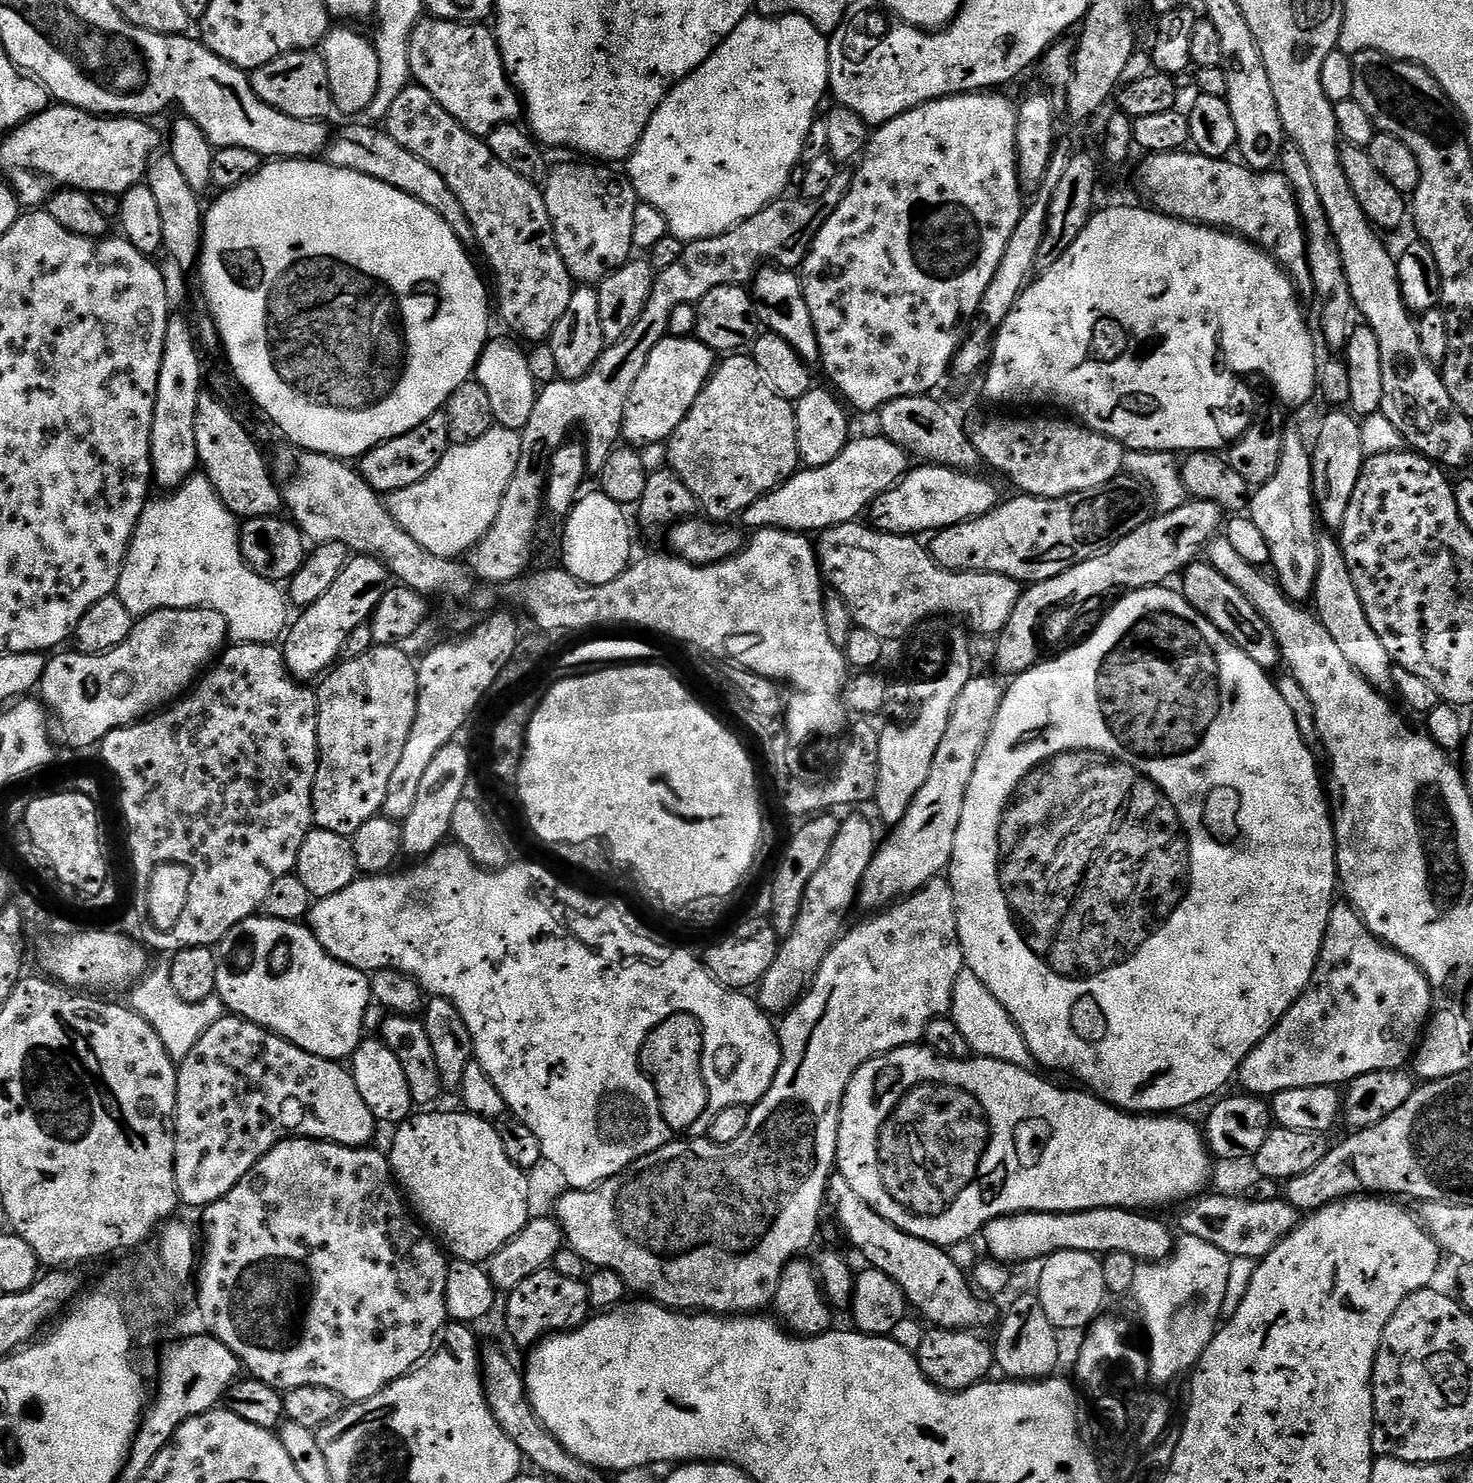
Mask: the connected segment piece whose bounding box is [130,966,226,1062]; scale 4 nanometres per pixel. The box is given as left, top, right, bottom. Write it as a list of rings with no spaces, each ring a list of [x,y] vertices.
[[[164,966],[156,969],[153,967],[131,989],[130,995],[132,995],[132,1001],[130,1001],[132,1011],[146,1018],[150,1026],[154,1026],[158,1038],[162,1038],[166,1050],[176,1062],[184,1060],[186,1054],[194,1050],[198,1038],[202,1038],[202,1034],[206,1034],[206,1030],[210,1030],[210,1026],[214,1026],[214,1022],[218,1022],[226,1014],[225,1006],[217,995],[206,998],[206,1002],[201,1004],[184,1004],[182,998],[178,998],[174,990],[174,982],[170,982],[170,974]]]

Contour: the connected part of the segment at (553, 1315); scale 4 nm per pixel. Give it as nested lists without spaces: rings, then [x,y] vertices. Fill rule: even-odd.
[[[551,1267],[544,1268],[538,1274],[530,1274],[513,1292],[507,1293],[508,1313],[504,1320],[508,1323],[508,1332],[512,1340],[523,1350],[531,1349],[545,1337],[580,1328],[589,1319],[588,1286],[584,1280],[562,1278],[562,1274],[553,1272]]]

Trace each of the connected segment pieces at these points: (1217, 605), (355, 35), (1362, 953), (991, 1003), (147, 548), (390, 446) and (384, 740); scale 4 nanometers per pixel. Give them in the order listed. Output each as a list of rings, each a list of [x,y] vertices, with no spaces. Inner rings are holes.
[[[1193,562],[1184,569],[1182,579],[1182,595],[1187,604],[1194,606],[1194,610],[1198,610],[1202,618],[1222,630],[1222,634],[1226,634],[1243,652],[1250,654],[1250,658],[1254,658],[1258,666],[1272,670],[1276,663],[1281,663],[1280,647],[1274,638],[1274,630],[1270,630],[1266,618],[1258,614],[1254,602],[1250,602],[1250,598],[1246,598],[1246,594],[1242,594],[1242,590],[1238,590],[1238,586],[1230,582],[1230,578],[1222,578],[1222,574],[1218,574],[1218,570],[1214,570],[1206,562]]]
[[[336,26],[324,38],[322,55],[326,62],[326,74],[330,74],[330,94],[332,107],[337,113],[348,116],[344,118],[360,118],[365,115],[374,102],[374,94],[378,94],[378,54],[376,45],[352,26]]]
[[[1347,902],[1333,903],[1332,913],[1328,919],[1328,929],[1324,935],[1322,950],[1312,975],[1312,981],[1308,983],[1307,990],[1301,994],[1298,1002],[1294,1002],[1294,1006],[1290,1006],[1290,1010],[1274,1026],[1274,1030],[1270,1030],[1270,1034],[1266,1034],[1266,1038],[1262,1038],[1262,1042],[1258,1042],[1258,1046],[1254,1046],[1254,1050],[1250,1050],[1248,1057],[1240,1063],[1238,1081],[1240,1080],[1241,1086],[1244,1087],[1241,1089],[1250,1096],[1271,1098],[1282,1090],[1294,1090],[1302,1086],[1344,1086],[1357,1080],[1362,1074],[1403,1069],[1413,1059],[1421,1041],[1422,1033],[1433,1015],[1432,995],[1434,995],[1432,985],[1428,983],[1428,979],[1422,974],[1422,970],[1418,970],[1418,966],[1414,966],[1414,962],[1410,962],[1410,958],[1406,958],[1401,952],[1395,952],[1388,944],[1382,943],[1365,926],[1364,919],[1352,909],[1351,904]]]
[[[967,966],[958,974],[954,982],[954,994],[952,995],[952,1010],[950,1019],[962,1030],[966,1042],[972,1048],[976,1056],[985,1056],[998,1062],[1010,1062],[1019,1068],[1031,1069],[1034,1061],[1030,1050],[1026,1046],[1026,1038],[1018,1030],[1014,1018],[1006,1014],[1006,1006],[982,986],[982,978],[974,974]]]
[[[203,474],[191,475],[184,484],[179,488],[169,491],[162,495],[161,500],[156,498],[149,499],[147,506],[142,510],[142,514],[138,518],[138,526],[132,535],[132,541],[128,547],[128,553],[124,559],[122,566],[122,574],[120,581],[116,587],[115,595],[120,597],[122,606],[126,606],[126,610],[130,610],[130,614],[134,618],[141,616],[149,616],[151,612],[157,612],[163,608],[209,608],[210,610],[218,610],[218,614],[222,614],[222,618],[226,618],[226,626],[228,627],[228,635],[235,643],[238,644],[276,644],[277,641],[285,635],[286,629],[290,624],[290,604],[286,599],[285,593],[280,592],[273,581],[262,578],[258,574],[254,574],[254,570],[250,570],[250,566],[242,558],[242,550],[240,549],[240,524],[238,518],[230,510],[226,510],[226,506],[222,502],[222,498],[218,498],[218,494],[214,490],[214,486],[210,483],[207,476]]]
[[[438,411],[429,420],[422,422],[422,426],[418,426],[392,441],[382,442],[379,448],[372,448],[365,456],[359,457],[358,471],[364,481],[376,492],[387,494],[393,491],[394,485],[396,488],[405,488],[414,486],[414,482],[426,478],[426,474],[430,474],[430,470],[434,470],[437,462],[448,453],[449,447],[450,426],[443,411]],[[392,456],[396,460],[400,460],[404,456],[404,465],[396,464],[392,468]]]
[[[374,646],[358,658],[337,663],[319,681],[319,684],[321,683],[320,688],[315,689],[318,706],[318,750],[320,751],[320,757],[316,763],[316,777],[312,787],[312,822],[316,828],[351,838],[367,820],[381,815],[386,802],[386,789],[390,786],[390,778],[394,775],[395,768],[398,767],[399,759],[402,758],[402,749],[406,747],[406,738],[410,738],[410,726],[414,726],[414,718],[418,710],[418,694],[420,693],[418,690],[418,674],[416,673],[418,664],[415,659],[411,660],[403,652],[404,650],[400,646]]]

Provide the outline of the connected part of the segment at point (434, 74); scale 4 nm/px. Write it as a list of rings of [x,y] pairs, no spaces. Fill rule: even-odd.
[[[424,18],[412,31],[410,38],[412,80],[430,90],[442,110],[453,116],[466,131],[481,138],[488,137],[498,126],[519,121],[522,116],[520,93],[512,87],[512,81],[508,79],[508,71],[504,69],[493,29],[484,27],[488,26],[483,23],[459,24],[449,20]]]

